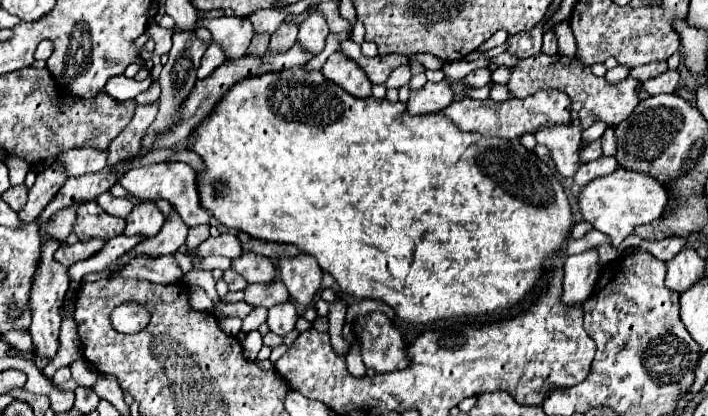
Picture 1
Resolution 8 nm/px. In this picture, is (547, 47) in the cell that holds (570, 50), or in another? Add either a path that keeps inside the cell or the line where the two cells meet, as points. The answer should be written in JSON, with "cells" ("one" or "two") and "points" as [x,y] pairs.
{"cells":"two","points":[[554,26],[558,42],[558,54]]}

